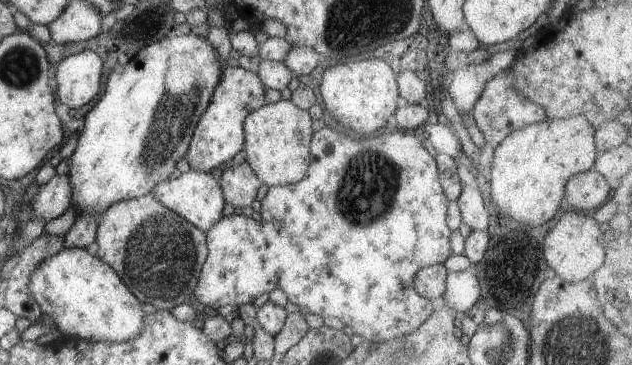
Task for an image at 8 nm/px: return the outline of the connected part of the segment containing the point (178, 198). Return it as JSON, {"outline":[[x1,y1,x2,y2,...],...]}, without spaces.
{"outline":[[190,169,179,175,175,179,169,179,153,187,151,191,153,197,170,209,180,215,185,221,192,223,201,231,209,231,217,221,223,216,223,207,225,207,225,198,223,190,219,185,218,176,211,172,201,172,200,170]]}

